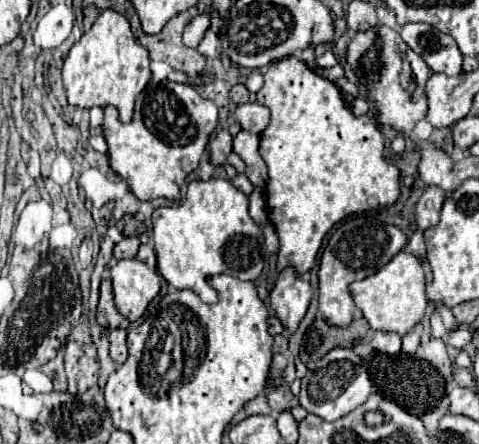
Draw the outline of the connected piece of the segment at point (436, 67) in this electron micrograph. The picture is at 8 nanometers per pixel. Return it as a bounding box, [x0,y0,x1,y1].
[401,23,463,75]

